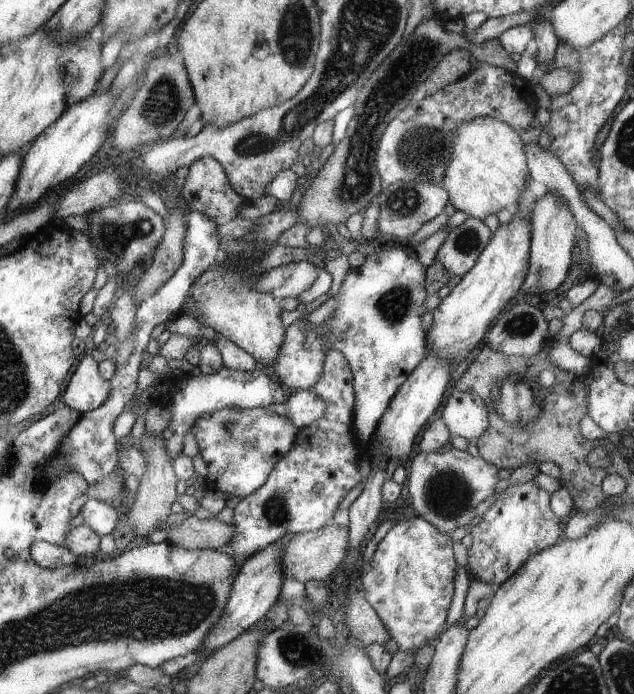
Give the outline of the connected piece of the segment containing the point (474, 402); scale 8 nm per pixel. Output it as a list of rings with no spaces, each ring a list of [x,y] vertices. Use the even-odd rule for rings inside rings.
[[[456,390],[447,398],[442,412],[442,419],[451,436],[463,436],[474,442],[488,426],[488,408],[474,393],[463,393]]]

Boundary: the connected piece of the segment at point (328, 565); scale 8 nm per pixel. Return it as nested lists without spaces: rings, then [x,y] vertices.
[[[335,522],[324,525],[315,531],[298,533],[285,544],[281,565],[283,576],[294,577],[306,584],[308,581],[324,581],[336,568],[342,566],[347,556],[347,547],[350,546],[350,529],[340,527]]]

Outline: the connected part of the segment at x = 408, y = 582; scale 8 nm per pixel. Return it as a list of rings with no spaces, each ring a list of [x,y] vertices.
[[[415,516],[394,525],[377,544],[370,563],[364,562],[359,587],[378,613],[400,650],[417,652],[426,640],[438,638],[446,626],[454,594],[454,550],[450,534]]]

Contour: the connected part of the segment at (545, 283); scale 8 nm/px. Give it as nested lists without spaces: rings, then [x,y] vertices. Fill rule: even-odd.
[[[548,191],[532,204],[530,267],[522,289],[526,294],[552,292],[566,280],[572,266],[577,240],[577,222],[568,203],[555,192]]]

